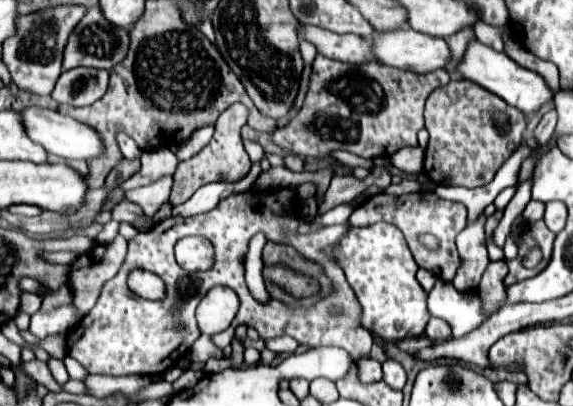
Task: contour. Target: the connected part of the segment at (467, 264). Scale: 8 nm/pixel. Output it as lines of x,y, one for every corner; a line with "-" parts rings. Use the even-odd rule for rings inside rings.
481,215
471,227
465,227
465,231
459,233
457,237
457,251
461,265
457,269
457,289
475,289
481,281
483,271
489,265
487,249
483,247
483,225
485,217

